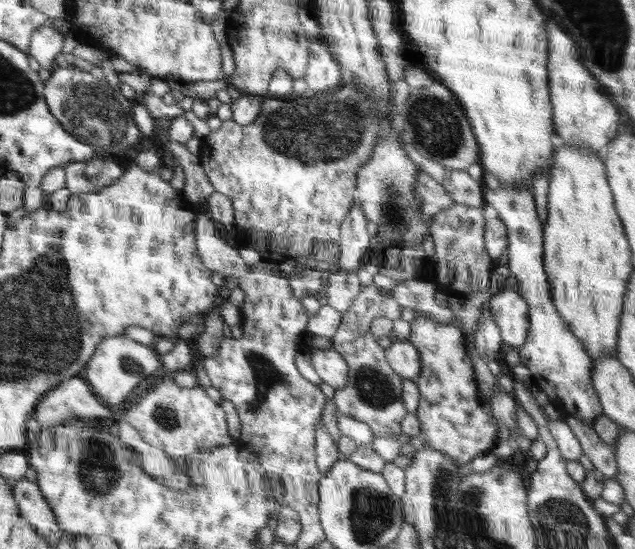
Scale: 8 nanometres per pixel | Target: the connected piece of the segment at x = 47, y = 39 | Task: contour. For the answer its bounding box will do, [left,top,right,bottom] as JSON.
[28,25,65,69]

